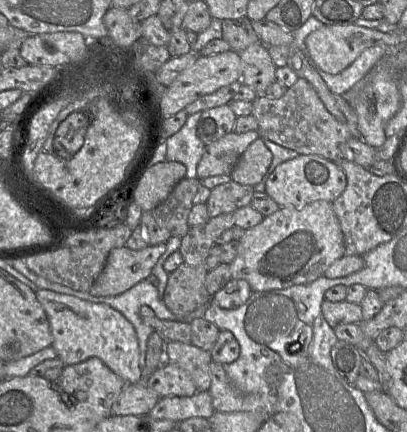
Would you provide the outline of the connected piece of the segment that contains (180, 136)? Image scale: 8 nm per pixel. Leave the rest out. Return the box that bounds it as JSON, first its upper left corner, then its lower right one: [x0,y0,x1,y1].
[165,112,205,178]

